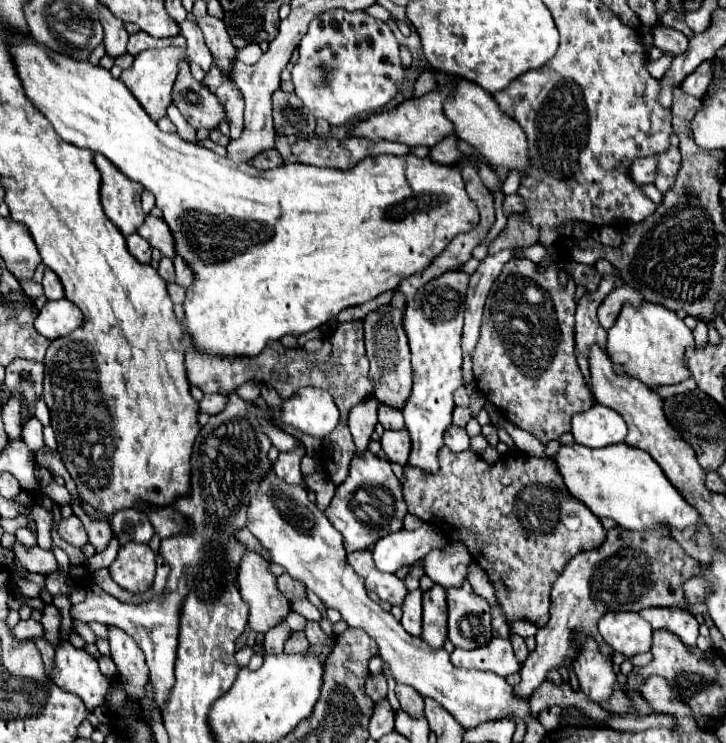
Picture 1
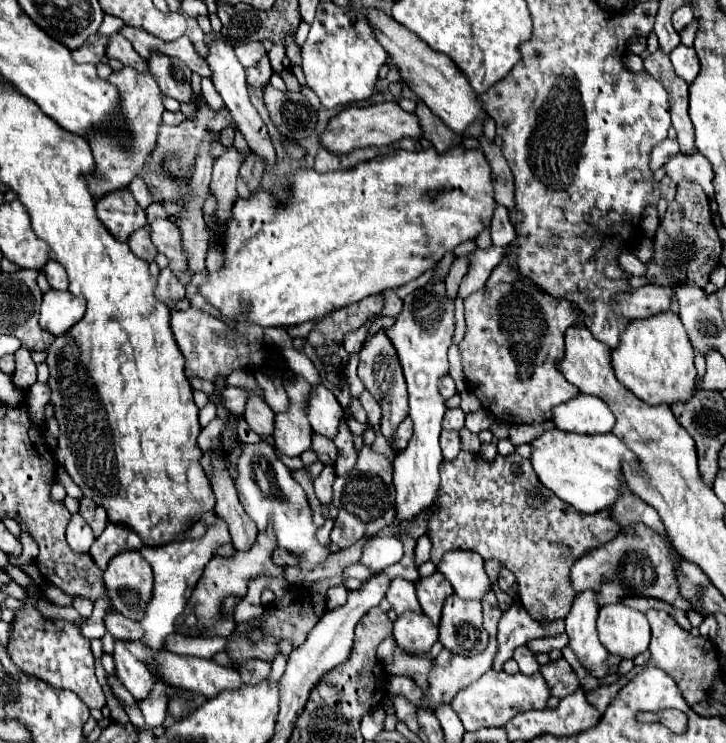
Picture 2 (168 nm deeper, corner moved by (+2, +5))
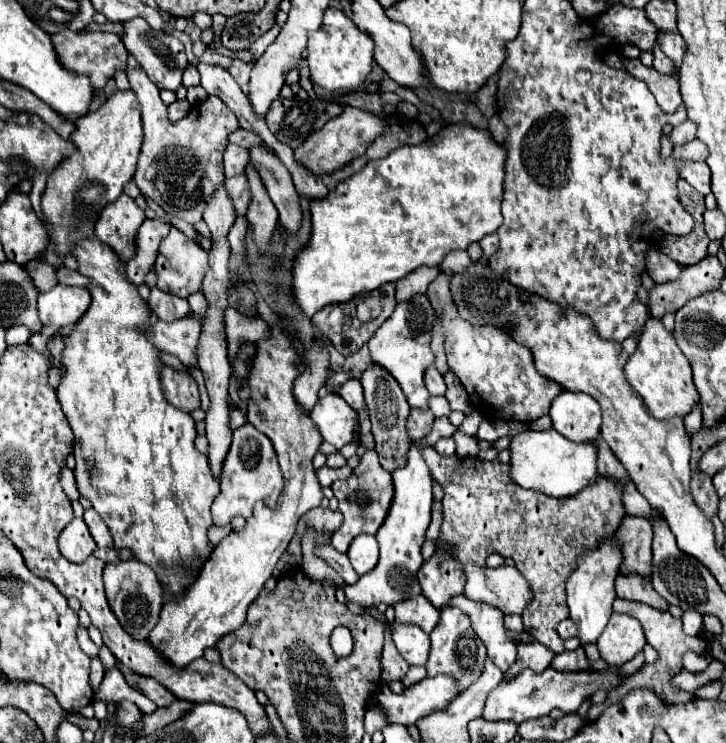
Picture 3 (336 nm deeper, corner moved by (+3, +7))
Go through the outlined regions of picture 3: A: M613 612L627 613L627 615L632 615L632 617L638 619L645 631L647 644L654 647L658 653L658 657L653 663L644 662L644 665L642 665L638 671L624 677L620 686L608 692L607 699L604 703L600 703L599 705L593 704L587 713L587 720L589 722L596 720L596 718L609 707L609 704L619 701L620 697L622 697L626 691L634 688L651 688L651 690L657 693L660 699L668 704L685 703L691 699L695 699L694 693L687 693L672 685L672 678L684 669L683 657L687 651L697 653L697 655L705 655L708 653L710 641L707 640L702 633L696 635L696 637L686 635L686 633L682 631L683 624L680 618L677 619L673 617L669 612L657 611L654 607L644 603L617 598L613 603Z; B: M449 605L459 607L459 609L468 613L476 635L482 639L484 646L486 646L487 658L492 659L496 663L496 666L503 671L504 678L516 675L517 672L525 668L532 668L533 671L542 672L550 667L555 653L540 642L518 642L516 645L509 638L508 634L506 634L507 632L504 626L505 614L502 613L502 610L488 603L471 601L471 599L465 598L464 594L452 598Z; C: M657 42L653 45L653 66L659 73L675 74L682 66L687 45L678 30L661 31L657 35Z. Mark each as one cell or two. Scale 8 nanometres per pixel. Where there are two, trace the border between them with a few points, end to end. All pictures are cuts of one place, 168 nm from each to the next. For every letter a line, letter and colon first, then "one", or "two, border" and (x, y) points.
A: one
B: two, border (517, 645), (515, 660), (504, 673)
C: two, border (658, 41), (659, 48), (677, 69)

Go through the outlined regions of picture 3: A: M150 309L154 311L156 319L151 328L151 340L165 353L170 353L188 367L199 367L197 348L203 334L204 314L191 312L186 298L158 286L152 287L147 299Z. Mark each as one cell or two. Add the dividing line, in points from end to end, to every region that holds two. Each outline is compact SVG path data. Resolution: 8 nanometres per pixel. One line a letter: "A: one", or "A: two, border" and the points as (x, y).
A: two, border (191, 312), (169, 321), (156, 319)

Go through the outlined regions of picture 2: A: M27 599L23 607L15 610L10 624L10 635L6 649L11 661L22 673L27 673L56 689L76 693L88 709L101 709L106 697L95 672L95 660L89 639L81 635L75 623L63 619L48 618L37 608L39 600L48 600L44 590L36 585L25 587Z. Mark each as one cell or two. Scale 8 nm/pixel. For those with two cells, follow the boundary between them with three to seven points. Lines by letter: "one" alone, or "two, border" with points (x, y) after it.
A: one

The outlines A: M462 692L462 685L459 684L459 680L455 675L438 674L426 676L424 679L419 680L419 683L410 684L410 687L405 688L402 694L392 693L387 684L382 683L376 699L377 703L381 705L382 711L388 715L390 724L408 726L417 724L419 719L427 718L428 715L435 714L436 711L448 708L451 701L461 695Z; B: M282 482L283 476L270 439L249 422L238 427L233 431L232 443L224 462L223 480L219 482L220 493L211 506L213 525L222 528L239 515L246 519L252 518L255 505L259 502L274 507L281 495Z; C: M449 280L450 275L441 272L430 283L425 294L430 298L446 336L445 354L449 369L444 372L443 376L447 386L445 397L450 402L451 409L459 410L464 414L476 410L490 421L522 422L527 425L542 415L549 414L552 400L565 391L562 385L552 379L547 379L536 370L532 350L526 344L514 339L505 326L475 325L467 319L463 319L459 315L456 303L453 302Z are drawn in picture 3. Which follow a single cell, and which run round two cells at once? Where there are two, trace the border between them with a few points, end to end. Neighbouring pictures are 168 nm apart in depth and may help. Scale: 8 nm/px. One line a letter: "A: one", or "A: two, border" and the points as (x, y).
A: one
B: one
C: two, border (449, 369), (463, 386), (473, 409)

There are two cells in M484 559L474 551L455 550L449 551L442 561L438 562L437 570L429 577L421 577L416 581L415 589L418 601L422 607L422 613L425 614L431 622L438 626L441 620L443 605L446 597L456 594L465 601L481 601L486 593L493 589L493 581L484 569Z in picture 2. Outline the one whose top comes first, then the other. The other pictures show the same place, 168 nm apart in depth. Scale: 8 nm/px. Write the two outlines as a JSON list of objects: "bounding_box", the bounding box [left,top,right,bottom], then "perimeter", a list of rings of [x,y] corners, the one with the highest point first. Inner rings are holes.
[{"bounding_box":[436,550,493,601],"perimeter":[[[455,550],[442,557],[436,571],[445,576],[460,599],[481,601],[493,589],[483,564],[484,559],[474,551]]]},{"bounding_box":[415,571,454,626],"perimeter":[[[435,571],[429,577],[421,577],[416,581],[415,589],[418,601],[431,622],[438,626],[441,620],[443,605],[446,597],[454,594],[454,589],[441,572]]]}]

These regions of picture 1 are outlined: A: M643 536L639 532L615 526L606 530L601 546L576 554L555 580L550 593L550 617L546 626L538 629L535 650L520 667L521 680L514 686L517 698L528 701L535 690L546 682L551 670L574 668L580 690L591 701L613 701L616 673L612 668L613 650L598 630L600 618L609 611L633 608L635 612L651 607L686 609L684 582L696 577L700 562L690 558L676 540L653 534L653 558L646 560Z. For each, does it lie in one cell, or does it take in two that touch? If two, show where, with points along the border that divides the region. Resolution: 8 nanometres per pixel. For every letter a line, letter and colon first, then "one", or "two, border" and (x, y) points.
A: two, border (610, 659), (597, 647), (590, 637), (575, 658), (573, 667)

